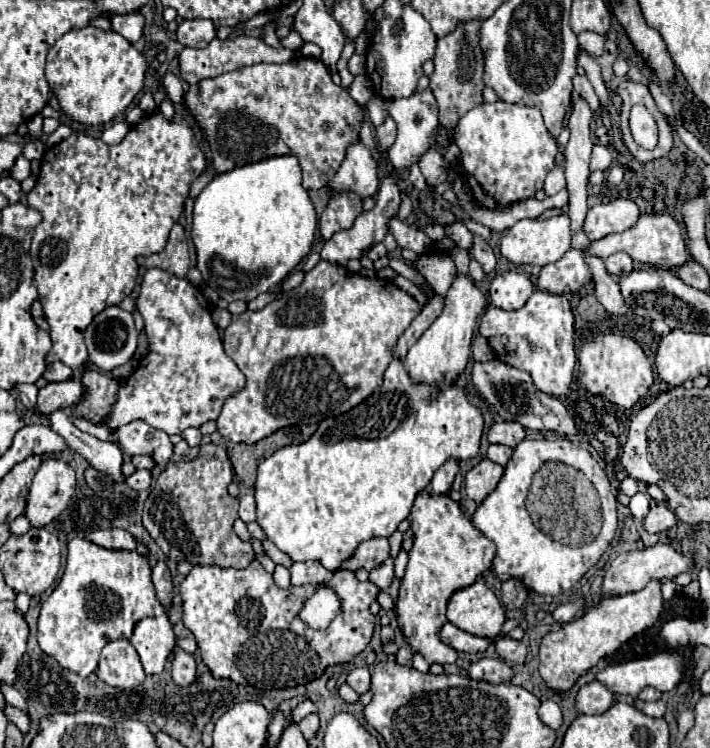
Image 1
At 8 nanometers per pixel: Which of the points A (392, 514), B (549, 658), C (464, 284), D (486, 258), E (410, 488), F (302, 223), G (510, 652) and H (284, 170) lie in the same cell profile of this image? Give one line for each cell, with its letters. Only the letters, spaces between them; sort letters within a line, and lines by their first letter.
A E
B
C
D
F H
G

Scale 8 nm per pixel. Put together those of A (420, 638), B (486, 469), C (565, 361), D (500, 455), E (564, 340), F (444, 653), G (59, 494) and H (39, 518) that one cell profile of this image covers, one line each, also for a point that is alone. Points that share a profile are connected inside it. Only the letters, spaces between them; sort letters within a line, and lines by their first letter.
A F
B
C E
D
G H

